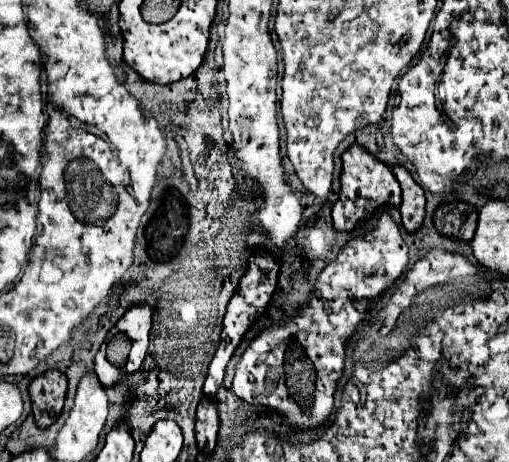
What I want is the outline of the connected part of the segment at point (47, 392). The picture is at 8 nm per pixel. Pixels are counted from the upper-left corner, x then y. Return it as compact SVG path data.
M48 370L32 380L30 384L32 414L40 428L48 428L58 418L66 398L66 386L68 386L66 376L58 370Z

